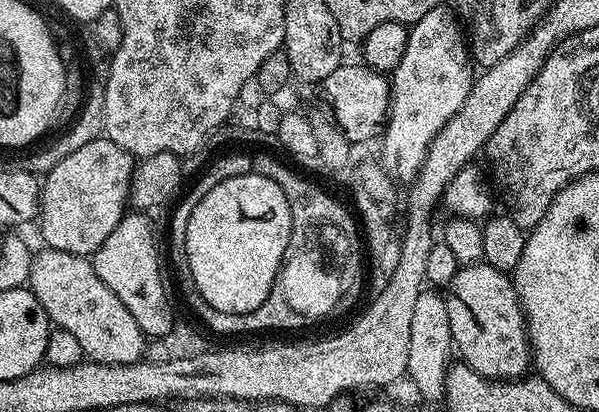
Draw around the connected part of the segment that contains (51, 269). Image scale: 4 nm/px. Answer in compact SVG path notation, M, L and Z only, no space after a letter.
M45 247L32 257L27 287L42 302L49 321L62 330L70 330L82 345L85 357L98 364L135 364L144 352L146 337L134 322L134 314L118 302L118 294L98 278L91 259Z

